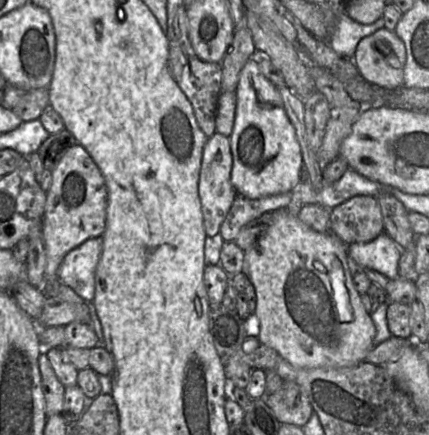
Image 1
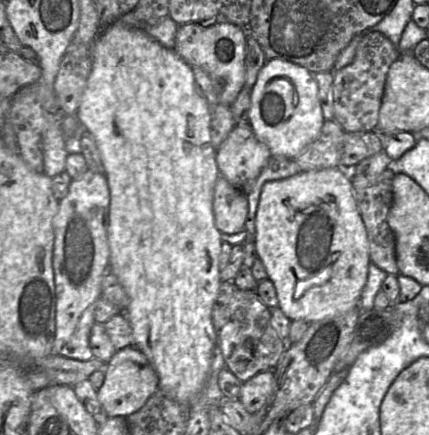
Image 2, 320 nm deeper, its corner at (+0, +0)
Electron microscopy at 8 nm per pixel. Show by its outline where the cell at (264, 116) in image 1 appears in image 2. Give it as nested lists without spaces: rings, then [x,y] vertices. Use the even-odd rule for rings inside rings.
[[[281,59],[267,60],[259,71],[251,91],[249,123],[256,137],[269,147],[271,155],[294,159],[318,138],[325,120],[318,95],[318,84],[314,74],[306,68],[289,61]]]

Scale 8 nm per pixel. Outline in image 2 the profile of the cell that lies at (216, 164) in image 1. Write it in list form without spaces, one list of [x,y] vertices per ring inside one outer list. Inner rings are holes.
[[[249,122],[236,124],[216,150],[216,161],[220,175],[245,194],[251,192],[259,174],[271,156],[269,147],[256,137]]]

